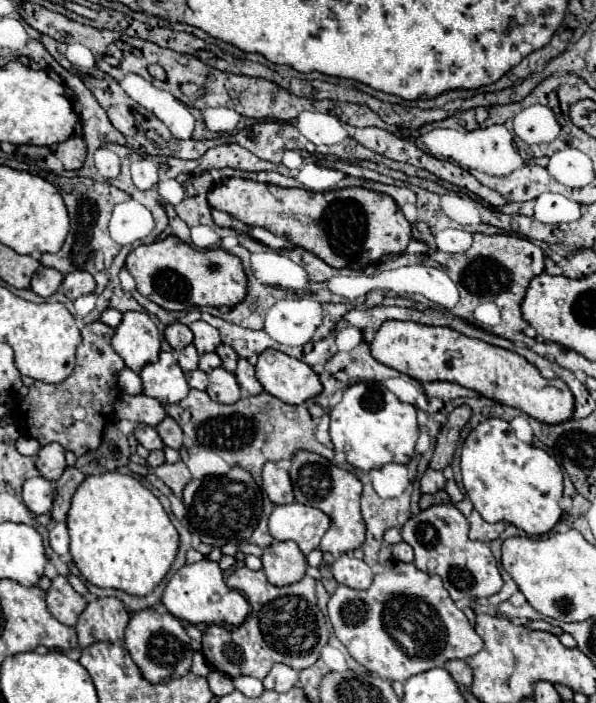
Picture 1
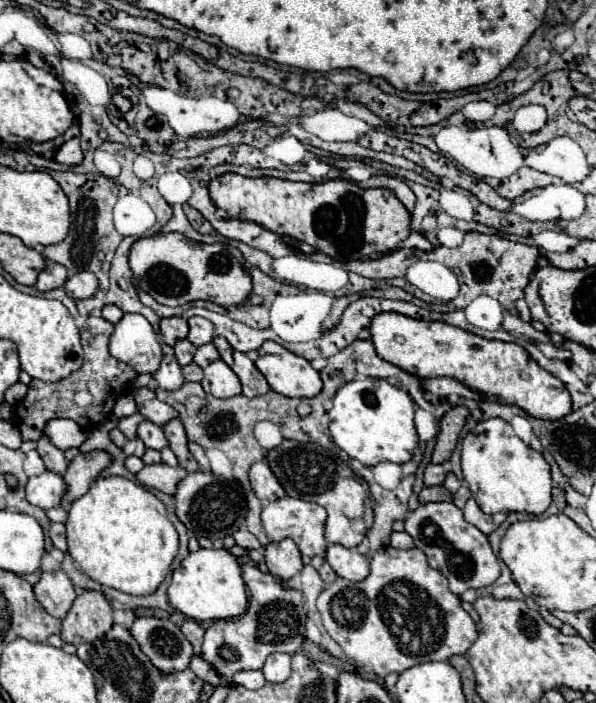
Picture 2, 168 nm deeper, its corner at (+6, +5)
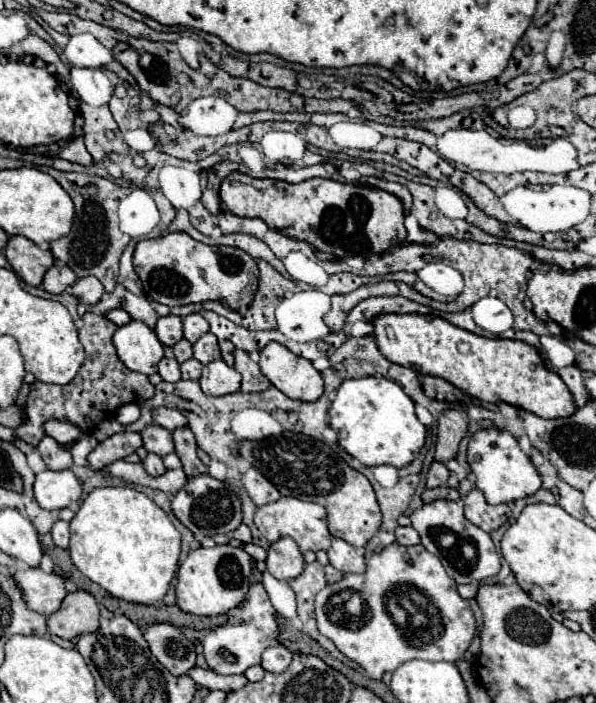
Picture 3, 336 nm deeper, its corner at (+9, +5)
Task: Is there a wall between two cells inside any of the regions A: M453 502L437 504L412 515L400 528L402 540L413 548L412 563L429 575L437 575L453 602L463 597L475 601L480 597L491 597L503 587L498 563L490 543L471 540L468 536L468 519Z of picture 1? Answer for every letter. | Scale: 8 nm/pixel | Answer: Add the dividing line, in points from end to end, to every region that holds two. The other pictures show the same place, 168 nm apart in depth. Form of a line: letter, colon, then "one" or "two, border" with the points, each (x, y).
A: one

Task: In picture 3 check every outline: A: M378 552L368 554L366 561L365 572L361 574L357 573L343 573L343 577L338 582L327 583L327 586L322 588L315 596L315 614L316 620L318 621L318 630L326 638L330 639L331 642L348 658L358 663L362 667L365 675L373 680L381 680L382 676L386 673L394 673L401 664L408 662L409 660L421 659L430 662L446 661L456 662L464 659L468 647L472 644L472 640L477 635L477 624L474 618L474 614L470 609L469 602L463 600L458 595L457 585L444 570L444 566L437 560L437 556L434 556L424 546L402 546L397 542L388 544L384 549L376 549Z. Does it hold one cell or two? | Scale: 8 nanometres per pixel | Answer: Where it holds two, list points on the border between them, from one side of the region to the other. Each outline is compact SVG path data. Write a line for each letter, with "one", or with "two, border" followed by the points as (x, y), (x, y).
A: one

